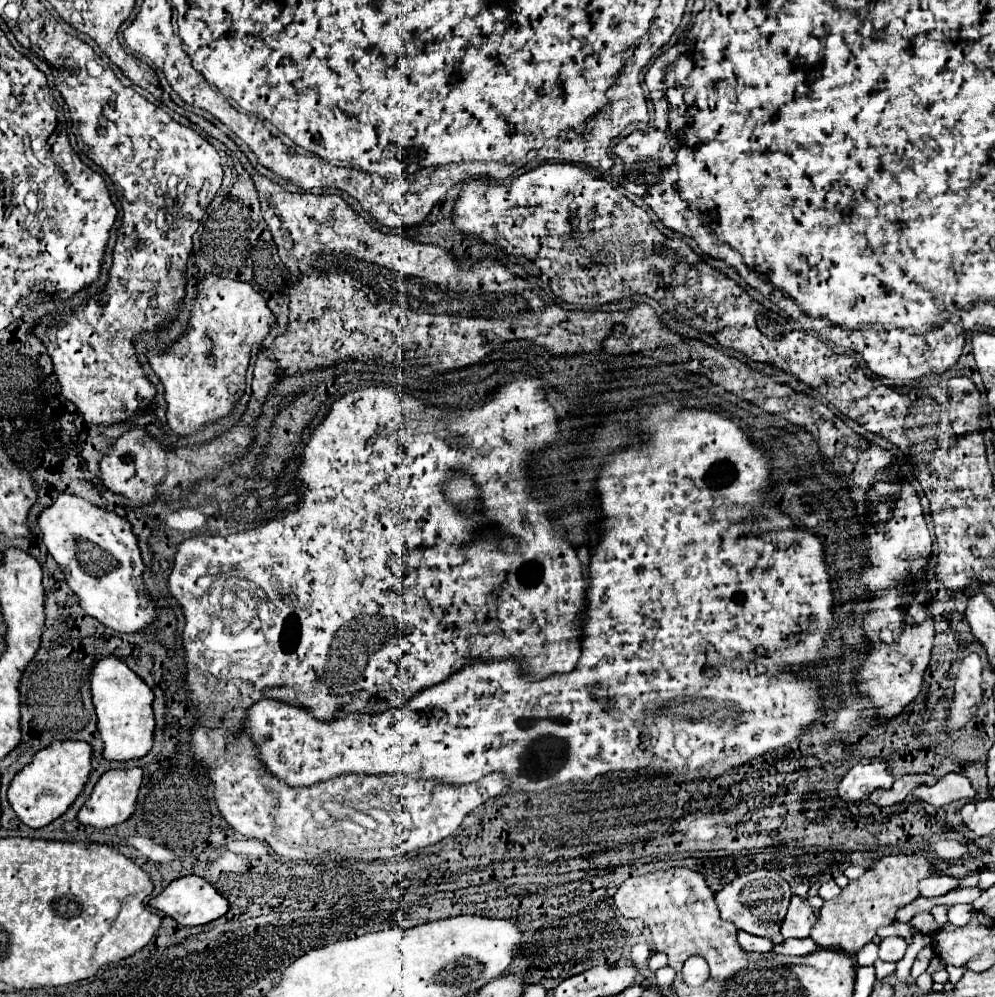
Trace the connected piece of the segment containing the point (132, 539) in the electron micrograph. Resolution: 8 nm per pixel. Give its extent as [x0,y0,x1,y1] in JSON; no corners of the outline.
[38,492,156,634]

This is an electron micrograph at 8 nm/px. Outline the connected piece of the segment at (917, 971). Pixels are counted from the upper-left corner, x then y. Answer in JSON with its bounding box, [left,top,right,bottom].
[912,946,935,979]

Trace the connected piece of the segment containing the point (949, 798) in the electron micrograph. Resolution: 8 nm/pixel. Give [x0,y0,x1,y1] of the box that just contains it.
[914,774,976,806]

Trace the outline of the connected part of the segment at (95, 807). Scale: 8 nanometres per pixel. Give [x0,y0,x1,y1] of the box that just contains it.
[78,766,142,828]

